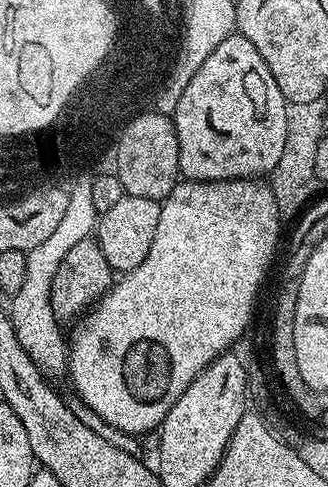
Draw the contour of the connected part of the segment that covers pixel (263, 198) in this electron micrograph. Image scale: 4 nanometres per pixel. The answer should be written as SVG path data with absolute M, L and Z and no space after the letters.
M227 179L226 181L210 181L209 183L197 183L195 181L177 182L176 188L172 190L160 203L158 213L158 229L154 233L154 242L150 245L150 253L146 253L146 261L138 265L138 269L123 272L109 287L103 297L96 302L79 322L80 328L76 336L71 336L68 348L68 374L76 386L75 394L94 413L98 413L101 424L113 427L116 431L125 431L128 435L144 435L147 431L155 432L160 424L164 422L166 413L186 393L190 381L202 374L206 368L217 359L219 355L225 354L229 349L243 340L240 329L248 317L249 307L252 304L253 291L260 282L264 273L264 266L270 265L277 258L276 246L280 243L280 225L282 218L279 213L278 203L275 201L274 193L267 182L260 179Z

